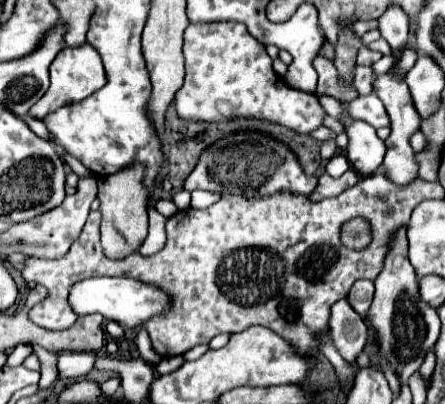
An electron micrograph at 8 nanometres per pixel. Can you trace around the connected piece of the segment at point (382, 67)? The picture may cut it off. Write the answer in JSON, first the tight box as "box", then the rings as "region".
{"box":[372,55,396,74],"region":[[[384,55],[380,60],[372,65],[372,69],[376,74],[386,73],[395,64],[396,59],[392,55]]]}

